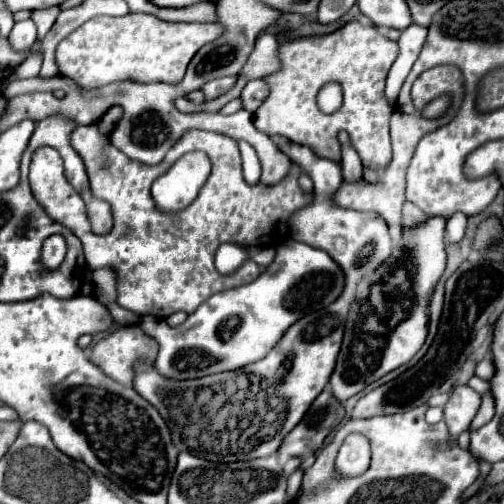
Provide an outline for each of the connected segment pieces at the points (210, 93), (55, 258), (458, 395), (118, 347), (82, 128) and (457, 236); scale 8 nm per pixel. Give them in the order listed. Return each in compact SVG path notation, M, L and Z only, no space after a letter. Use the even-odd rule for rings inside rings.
M225 76L225 78L217 78L217 80L207 82L201 90L205 92L207 100L215 100L215 98L227 94L235 86L235 82L237 82L237 76Z
M53 234L45 240L43 244L43 252L41 252L41 260L43 260L43 266L49 268L49 270L55 270L63 258L67 254L67 244L65 244L65 238L61 234Z
M455 386L447 404L445 404L445 422L453 438L469 430L471 420L475 418L481 404L481 396L469 386Z
M125 326L97 342L95 350L91 352L91 360L119 384L131 386L133 362L137 358L147 358L149 364L155 362L157 350L157 342L145 336L139 326Z
M113 106L101 118L99 128L97 128L96 124L78 125L73 130L73 134L71 134L71 144L81 154L81 158L85 162L85 168L87 168L87 174L89 174L89 182L91 182L93 194L97 198L103 198L103 200L107 200L111 204L113 218L115 218L115 224L113 224L113 230L111 232L101 234L101 236L99 234L93 234L90 222L87 220L85 203L80 194L74 190L67 178L65 178L63 161L61 156L53 148L37 148L35 150L33 160L31 160L31 168L29 168L29 182L31 182L33 196L45 208L45 212L53 220L57 220L63 226L67 226L69 230L73 230L73 234L81 238L83 250L85 250L85 260L87 260L89 268L91 270L111 268L115 272L115 278L117 278L117 304L121 308L125 308L125 310L135 312L137 316L147 316L149 314L149 316L155 316L155 318L161 318L163 320L169 314L179 312L179 310L191 314L201 302L205 302L213 294L217 294L221 290L229 290L229 288L237 288L241 284L253 282L257 278L257 274L259 274L257 264L251 260L247 260L245 264L237 269L237 272L222 275L215 270L215 264L213 264L215 250L221 244L225 244L225 242L237 242L237 244L243 244L243 246L273 246L277 240L281 240L281 234L285 236L289 218L297 210L313 204L313 194L303 194L303 190L301 190L301 186L297 182L297 178L301 174L301 168L295 162L291 162L291 172L281 182L277 182L273 186L265 186L261 182L257 182L255 186L249 186L245 182L245 178L243 178L243 172L241 172L241 154L239 154L237 142L233 138L223 136L223 134L217 134L217 132L187 130L183 134L183 138L177 140L177 146L173 146L169 150L169 154L165 154L165 158L157 166L145 166L145 164L133 162L131 158L125 158L125 154L121 154L105 138L105 136L109 136L113 132L113 128L115 128L115 124L117 124L119 118L121 118L121 106ZM207 156L213 162L213 174L211 174L211 178L209 178L211 162L209 162Z
M457 212L447 220L447 238L449 242L459 242L465 234L465 224L467 224L467 216Z

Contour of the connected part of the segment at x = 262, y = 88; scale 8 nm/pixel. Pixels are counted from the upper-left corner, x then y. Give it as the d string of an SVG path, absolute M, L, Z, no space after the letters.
M249 80L241 92L243 106L249 112L255 112L267 96L269 96L269 84L265 80Z

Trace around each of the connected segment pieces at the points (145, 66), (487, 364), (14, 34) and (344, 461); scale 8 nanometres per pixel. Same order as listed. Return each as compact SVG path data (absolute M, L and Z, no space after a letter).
M129 12L119 18L97 16L85 22L77 32L69 34L69 38L61 40L55 50L55 62L61 76L75 80L87 90L123 80L139 84L179 84L195 52L207 42L217 40L223 32L225 28L221 24L177 24L163 22L149 14Z
M485 356L485 358L477 364L477 368L475 368L475 376L483 378L483 380L489 380L493 374L495 374L493 360L491 360L491 356Z
M23 20L23 22L15 22L11 34L9 34L9 42L15 50L23 52L27 50L33 42L37 40L37 30L35 24L31 20Z
M351 434L345 438L345 442L337 454L335 468L343 476L359 476L369 468L369 460L371 460L369 442L357 440L357 436Z

